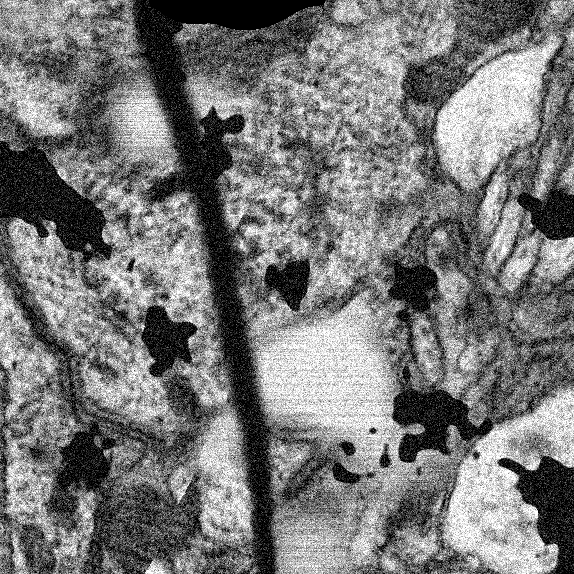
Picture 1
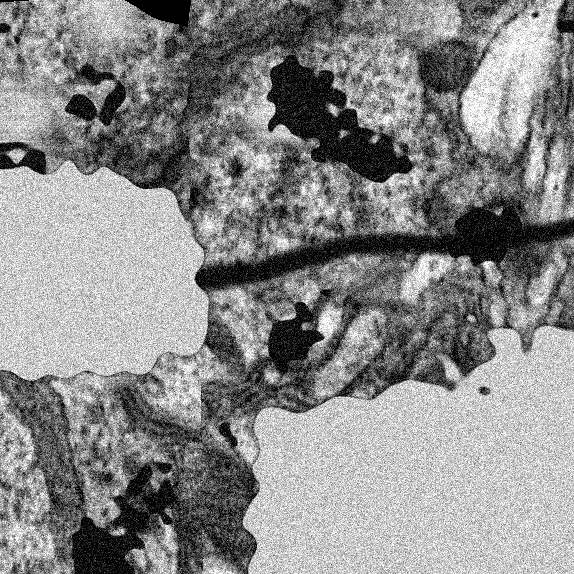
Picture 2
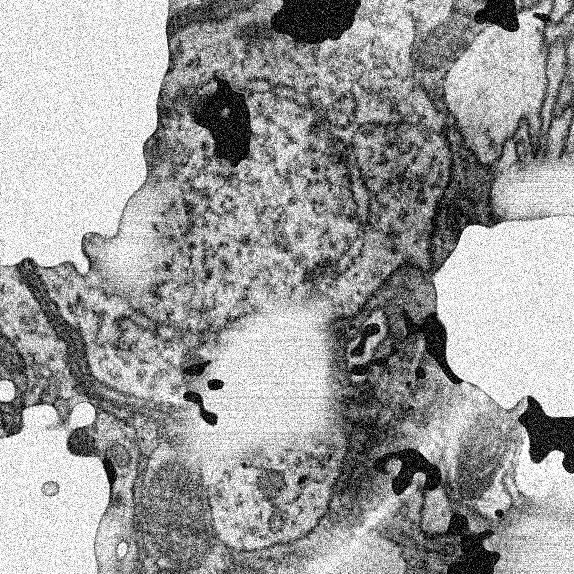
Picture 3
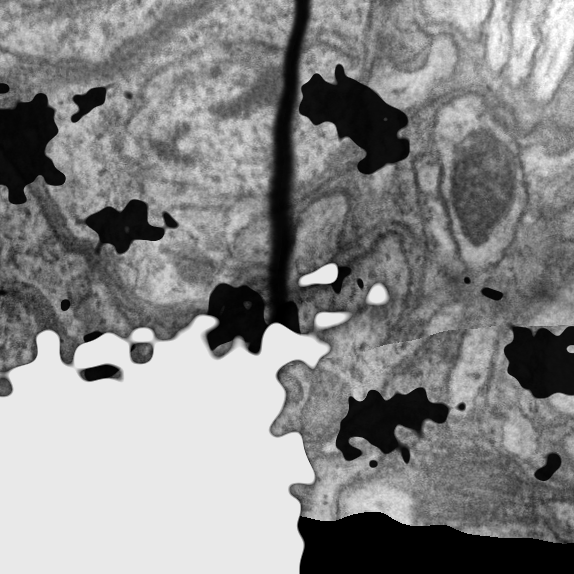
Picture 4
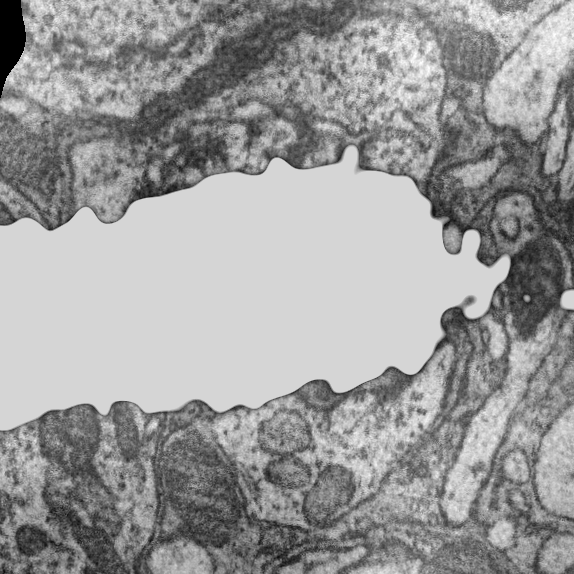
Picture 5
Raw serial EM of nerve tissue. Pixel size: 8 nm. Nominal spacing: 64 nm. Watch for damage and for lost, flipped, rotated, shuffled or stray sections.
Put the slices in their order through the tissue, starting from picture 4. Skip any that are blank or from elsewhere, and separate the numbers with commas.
4, 5, 2, 1, 3

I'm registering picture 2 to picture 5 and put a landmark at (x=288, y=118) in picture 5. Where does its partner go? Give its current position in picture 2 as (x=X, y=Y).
(x=270, y=151)

